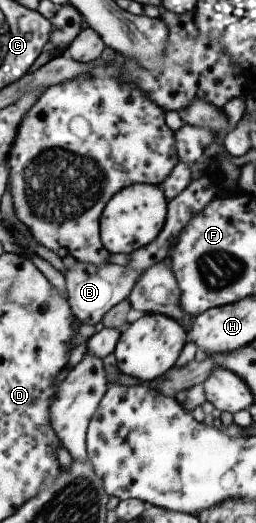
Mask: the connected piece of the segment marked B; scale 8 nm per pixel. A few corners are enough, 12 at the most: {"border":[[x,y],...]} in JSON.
{"border":[[65,268],[71,311],[95,326],[128,299],[145,269]]}

